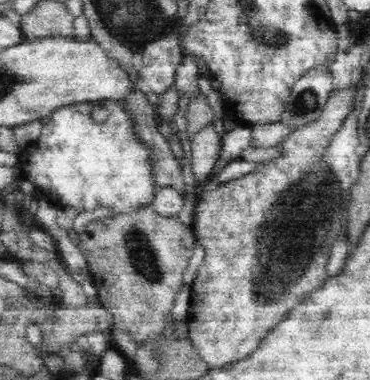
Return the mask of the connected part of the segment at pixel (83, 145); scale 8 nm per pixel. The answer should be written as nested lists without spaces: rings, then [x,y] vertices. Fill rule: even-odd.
[[[100,99],[97,103],[73,102],[56,107],[36,120],[39,122],[39,135],[18,151],[19,167],[22,167],[19,175],[33,183],[34,191],[40,198],[73,214],[107,211],[107,217],[115,219],[131,215],[147,205],[153,206],[153,199],[160,188],[155,180],[155,148],[149,140],[143,140],[139,117],[135,108],[116,99]],[[96,105],[109,109],[107,123],[97,124],[91,119],[91,110]]]

